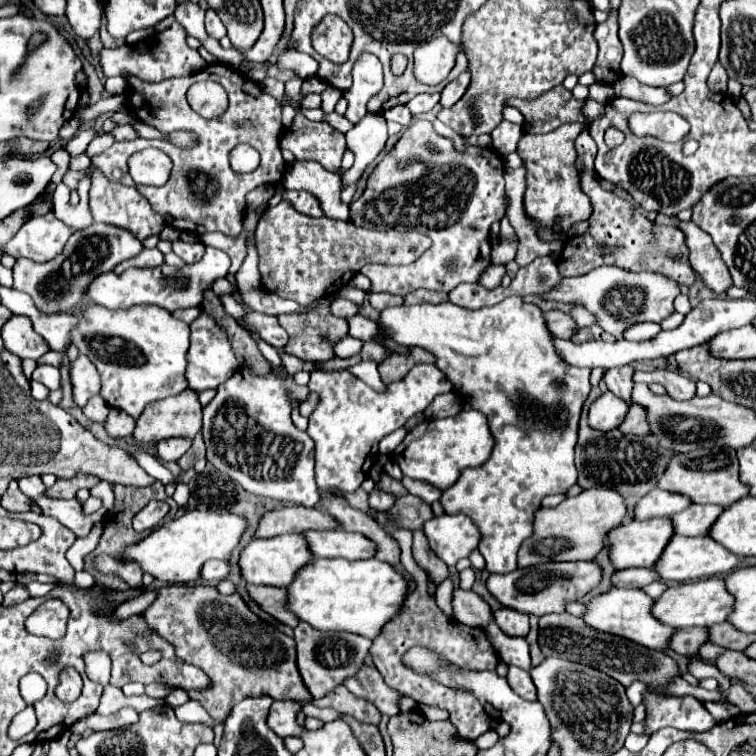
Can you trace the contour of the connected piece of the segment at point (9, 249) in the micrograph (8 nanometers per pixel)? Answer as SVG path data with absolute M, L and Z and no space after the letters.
M48 212L30 218L24 228L18 230L18 234L6 246L2 246L2 250L16 259L24 256L34 262L48 262L62 252L64 244L74 232L76 230L58 220L54 212Z

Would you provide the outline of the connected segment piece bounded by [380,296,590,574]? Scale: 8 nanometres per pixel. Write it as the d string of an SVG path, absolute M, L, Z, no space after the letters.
M510 296L496 306L480 310L466 310L452 302L386 308L380 314L380 328L400 344L410 348L418 346L434 354L434 364L452 382L454 392L462 394L474 410L486 414L488 426L496 438L490 460L480 470L466 468L458 482L444 490L440 502L448 514L466 514L478 524L482 532L478 550L486 560L488 572L506 574L516 570L518 550L534 532L534 512L540 508L542 498L566 492L578 480L574 446L578 440L582 404L590 394L590 368L566 364L554 350L552 332L546 326L544 312L536 304L522 302L518 296Z

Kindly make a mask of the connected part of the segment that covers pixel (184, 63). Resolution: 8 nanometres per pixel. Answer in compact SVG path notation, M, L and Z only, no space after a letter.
M174 22L168 30L156 32L150 38L136 42L136 44L124 44L120 48L108 50L104 48L100 52L102 60L102 70L106 76L134 76L144 82L160 82L164 78L174 78L174 76L190 76L194 72L200 72L206 68L204 58L198 54L198 50L192 50L186 44L186 30L178 22Z

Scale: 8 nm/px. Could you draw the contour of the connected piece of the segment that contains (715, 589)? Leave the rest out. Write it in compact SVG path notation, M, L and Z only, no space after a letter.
M706 578L670 586L654 604L654 614L658 616L658 620L674 628L720 624L732 614L732 610L734 610L734 596L726 590L722 578Z

